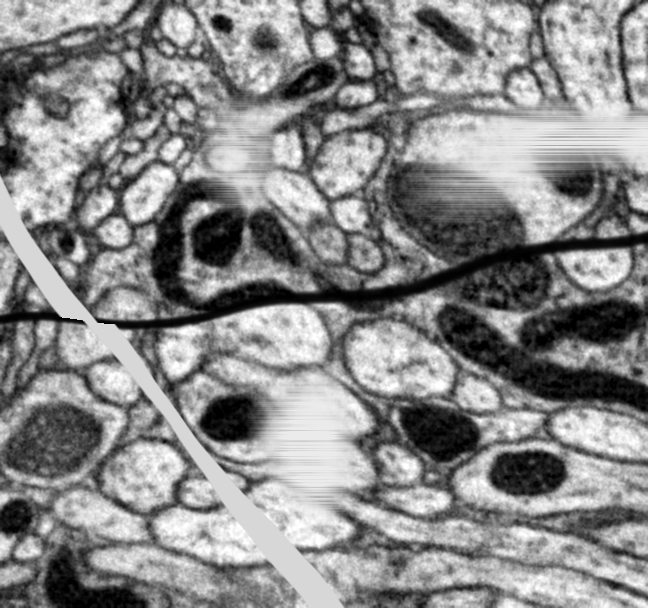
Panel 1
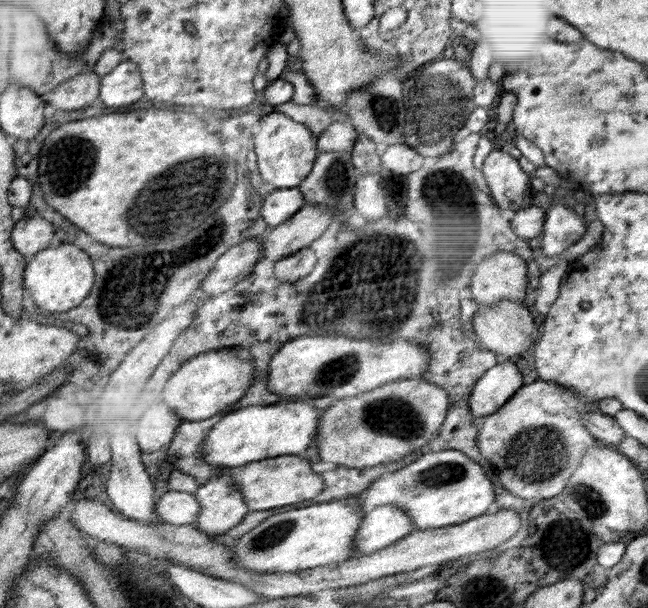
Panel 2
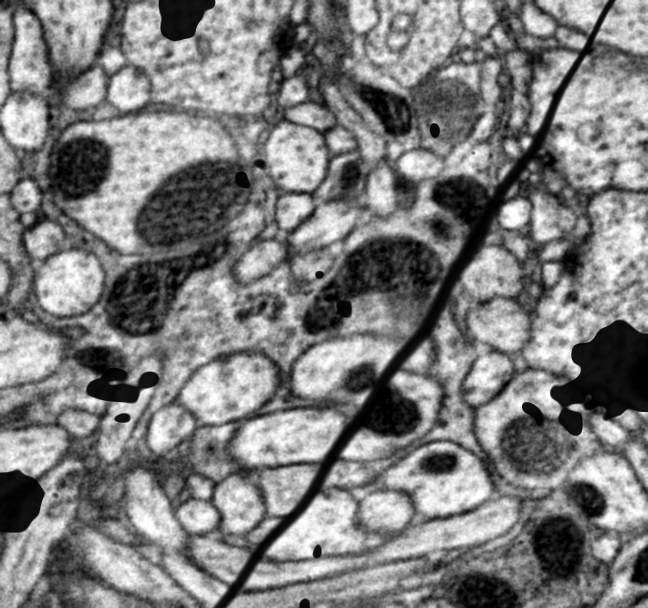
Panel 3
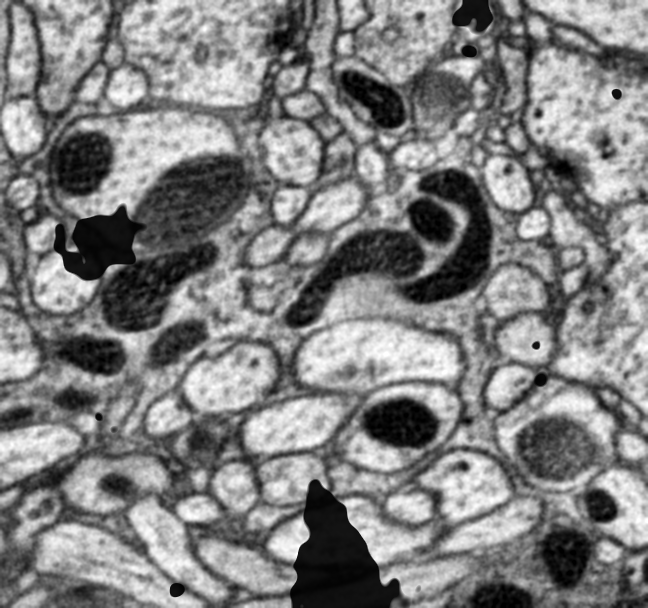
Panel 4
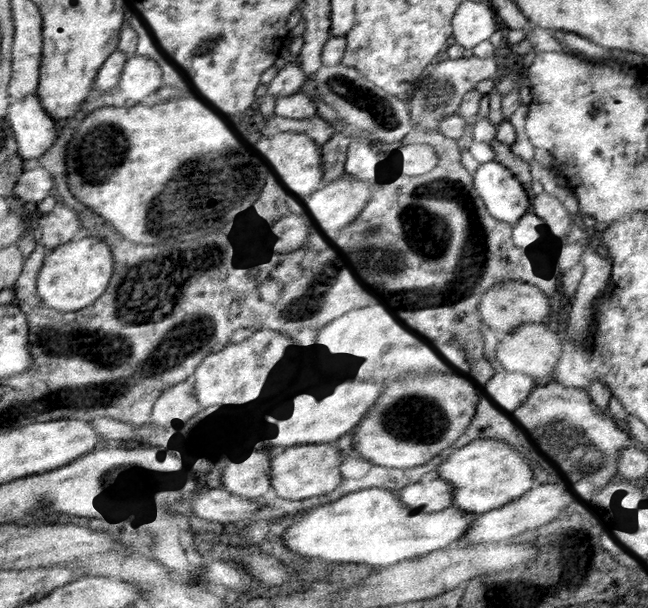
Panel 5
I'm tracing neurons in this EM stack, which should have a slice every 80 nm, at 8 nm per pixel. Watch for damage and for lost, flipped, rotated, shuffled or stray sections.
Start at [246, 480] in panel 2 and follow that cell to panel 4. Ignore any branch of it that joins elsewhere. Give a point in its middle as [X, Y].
[294, 479]

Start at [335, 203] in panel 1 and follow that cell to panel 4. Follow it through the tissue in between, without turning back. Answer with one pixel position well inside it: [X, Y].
[288, 204]

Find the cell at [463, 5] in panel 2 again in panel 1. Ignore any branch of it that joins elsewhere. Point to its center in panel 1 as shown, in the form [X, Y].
[175, 24]

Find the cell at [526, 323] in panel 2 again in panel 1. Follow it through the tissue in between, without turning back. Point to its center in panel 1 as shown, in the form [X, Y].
[80, 340]

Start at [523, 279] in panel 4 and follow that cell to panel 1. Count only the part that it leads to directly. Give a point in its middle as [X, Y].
[128, 311]

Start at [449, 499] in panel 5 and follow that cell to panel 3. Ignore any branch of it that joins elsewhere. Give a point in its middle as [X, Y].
[383, 510]

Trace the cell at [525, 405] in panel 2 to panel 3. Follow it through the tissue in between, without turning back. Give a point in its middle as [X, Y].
[536, 433]

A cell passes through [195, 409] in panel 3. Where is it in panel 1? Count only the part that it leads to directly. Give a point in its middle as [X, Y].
[390, 358]

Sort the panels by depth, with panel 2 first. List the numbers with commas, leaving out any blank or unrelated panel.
2, 3, 4, 5, 1

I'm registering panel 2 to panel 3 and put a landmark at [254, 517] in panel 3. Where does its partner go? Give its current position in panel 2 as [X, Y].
[242, 509]

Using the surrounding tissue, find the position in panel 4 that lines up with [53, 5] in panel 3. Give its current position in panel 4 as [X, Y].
[51, 4]

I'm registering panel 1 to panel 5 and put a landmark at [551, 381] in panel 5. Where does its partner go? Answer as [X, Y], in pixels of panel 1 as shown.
[73, 370]

